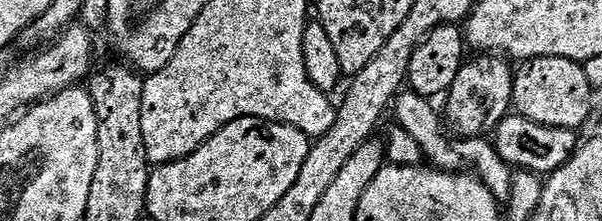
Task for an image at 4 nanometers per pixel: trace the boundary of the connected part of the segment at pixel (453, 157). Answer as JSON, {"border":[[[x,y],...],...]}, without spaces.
{"border":[[[403,92],[392,103],[393,121],[416,140],[422,149],[423,159],[431,167],[447,172],[476,172],[476,177],[489,188],[499,204],[510,201],[511,167],[498,155],[493,145],[482,138],[454,138],[444,121],[443,115],[434,111],[435,103],[429,98],[422,98],[413,92]]]}

